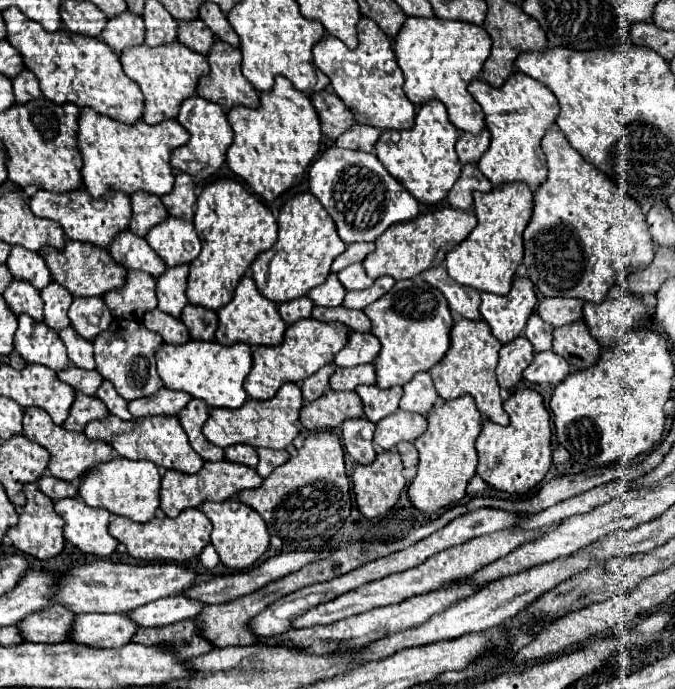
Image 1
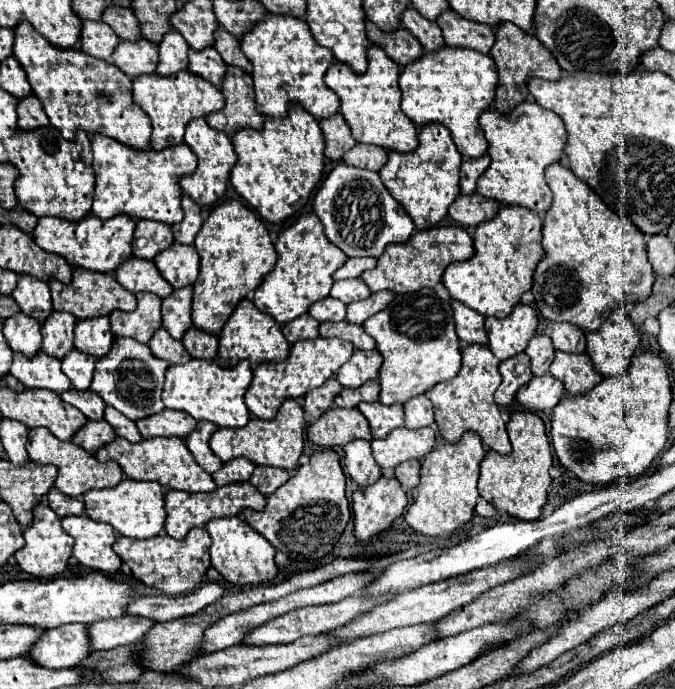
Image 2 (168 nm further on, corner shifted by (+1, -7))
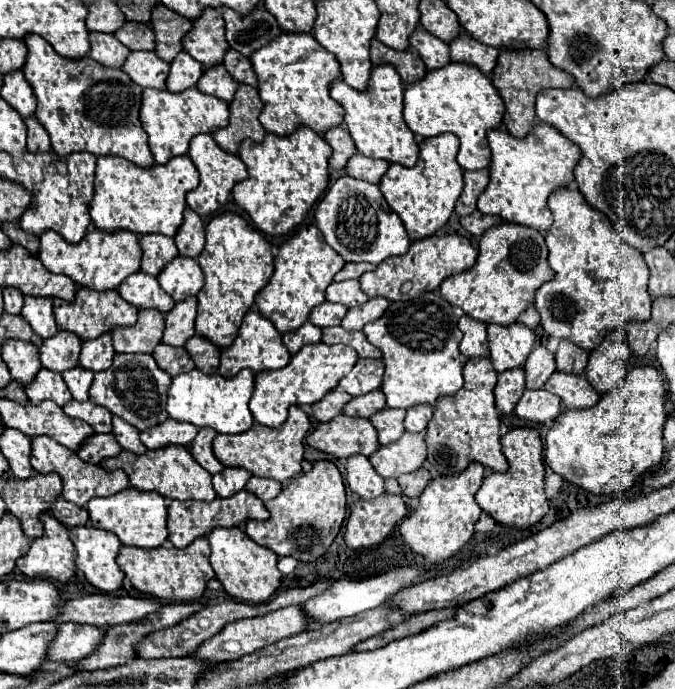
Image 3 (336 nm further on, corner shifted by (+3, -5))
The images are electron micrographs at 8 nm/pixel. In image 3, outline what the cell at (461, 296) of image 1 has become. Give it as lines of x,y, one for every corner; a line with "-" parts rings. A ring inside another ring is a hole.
462,316
458,322
464,338
460,342
460,352
466,358
488,358
488,338
486,326
482,322
472,320
470,316

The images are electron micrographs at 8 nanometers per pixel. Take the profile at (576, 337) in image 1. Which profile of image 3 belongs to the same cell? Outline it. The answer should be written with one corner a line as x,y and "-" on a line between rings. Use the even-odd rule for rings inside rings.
554,372
544,384
544,390
556,394
566,410
592,408
600,400
600,394
594,394
592,388
588,388
584,376
562,376
562,372

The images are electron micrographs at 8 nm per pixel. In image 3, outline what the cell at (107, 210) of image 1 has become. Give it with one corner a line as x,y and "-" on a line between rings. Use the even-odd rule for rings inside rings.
90,228
88,236
82,238
80,244
66,244
66,240
62,240
62,236
56,232
44,232
40,238
38,258
50,272
66,274
76,284
100,292
116,290
130,274
138,272
142,250
138,238
130,236
130,232
116,232
114,236
106,236
106,232
98,232
98,228

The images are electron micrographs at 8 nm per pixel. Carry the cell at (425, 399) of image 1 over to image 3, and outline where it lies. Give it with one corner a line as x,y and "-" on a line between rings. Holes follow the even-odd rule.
422,404
418,408
410,408
406,412
406,420
404,420
404,428
406,432
424,432
428,422
432,418
432,408

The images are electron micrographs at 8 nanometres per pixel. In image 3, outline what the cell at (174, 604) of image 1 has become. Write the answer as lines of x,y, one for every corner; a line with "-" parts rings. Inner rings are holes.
60,624
54,640
48,644
46,660
74,664
94,652
98,640
102,640
102,628
88,624

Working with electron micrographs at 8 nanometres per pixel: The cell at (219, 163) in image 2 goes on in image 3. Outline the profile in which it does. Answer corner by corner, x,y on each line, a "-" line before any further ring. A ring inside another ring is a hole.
202,134
202,136
194,136
194,140
190,142
190,152
188,152
190,160
194,162
196,170
200,172
200,184
196,190
188,192
186,202
188,206
198,214
198,216
212,216
214,212
220,212
222,206
226,204
234,184
238,184
240,180
248,178
246,166
238,156
230,156
228,152
222,152
222,148
218,148
218,144
214,142
214,138
210,134

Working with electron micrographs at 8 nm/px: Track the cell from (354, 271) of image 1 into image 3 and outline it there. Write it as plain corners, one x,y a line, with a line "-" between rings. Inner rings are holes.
346,280
346,282
332,282
326,288
326,300
354,308
368,302
368,296
362,292
358,280

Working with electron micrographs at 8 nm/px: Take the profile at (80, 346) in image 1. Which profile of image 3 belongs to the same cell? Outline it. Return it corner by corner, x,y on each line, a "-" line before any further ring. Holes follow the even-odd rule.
78,366
78,368
70,370
70,372
64,372
62,378
64,378
64,382
66,382
66,386
68,386
74,400
78,400
78,402
88,400
88,390
90,390
92,380
94,380
92,372
86,372
84,368

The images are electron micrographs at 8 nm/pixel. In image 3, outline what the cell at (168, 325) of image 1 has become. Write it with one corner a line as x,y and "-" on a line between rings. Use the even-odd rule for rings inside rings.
158,344
158,348
154,350
154,360
158,368
168,372
170,376
190,372
194,368
194,362
190,360
190,354
184,348
176,348
168,344

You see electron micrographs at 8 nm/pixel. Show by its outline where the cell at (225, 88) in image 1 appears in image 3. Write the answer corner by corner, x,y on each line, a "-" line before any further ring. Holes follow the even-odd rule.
240,84
236,98
230,104
230,124
212,134
216,144
228,154
238,154
238,148
246,138
254,142
262,142
266,134
264,126
258,122
262,106
264,104
258,96
258,90

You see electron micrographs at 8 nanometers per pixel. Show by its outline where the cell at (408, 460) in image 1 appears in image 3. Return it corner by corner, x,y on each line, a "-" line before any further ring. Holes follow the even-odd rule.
418,470
418,472
412,472
412,474
398,478
402,494
408,498
418,498
430,480
432,480
432,474
428,470

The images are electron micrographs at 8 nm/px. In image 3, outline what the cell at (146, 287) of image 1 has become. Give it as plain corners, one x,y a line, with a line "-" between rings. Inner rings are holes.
140,312
134,328
118,328
118,332
112,332
114,350
128,354
152,354
154,348
162,342
162,332
162,312

